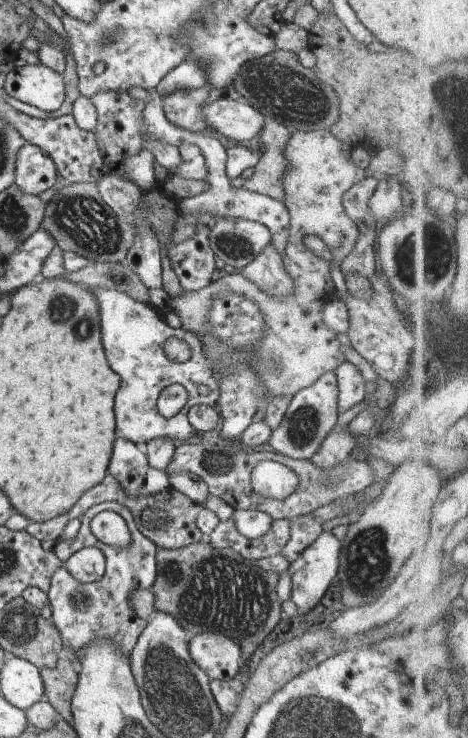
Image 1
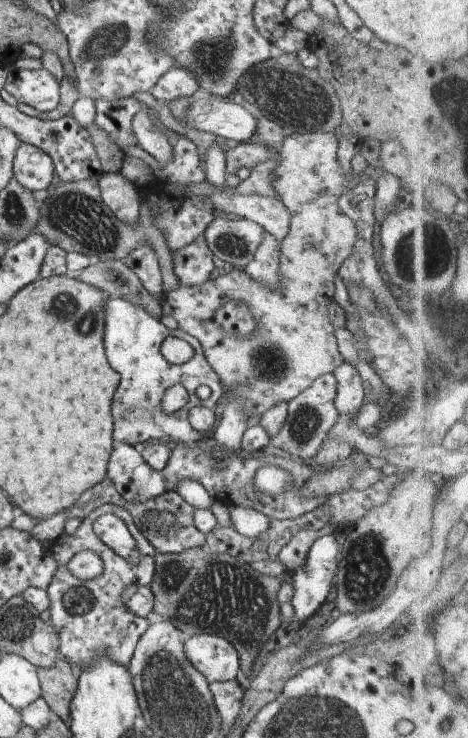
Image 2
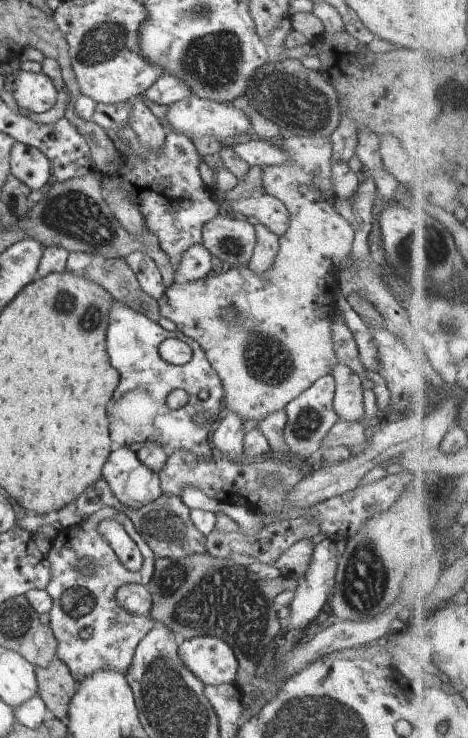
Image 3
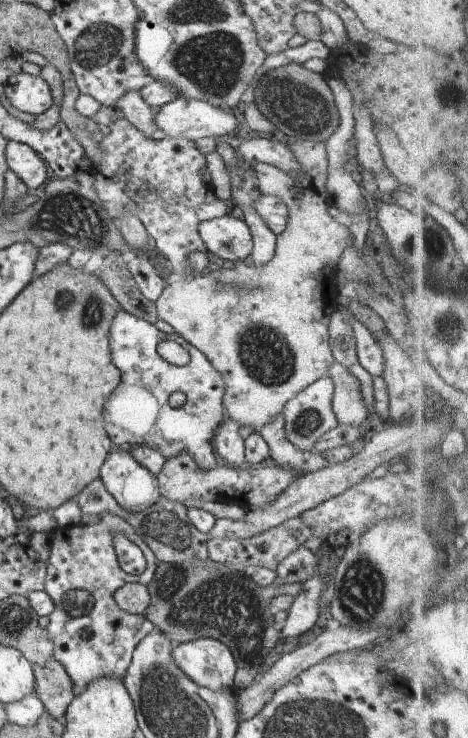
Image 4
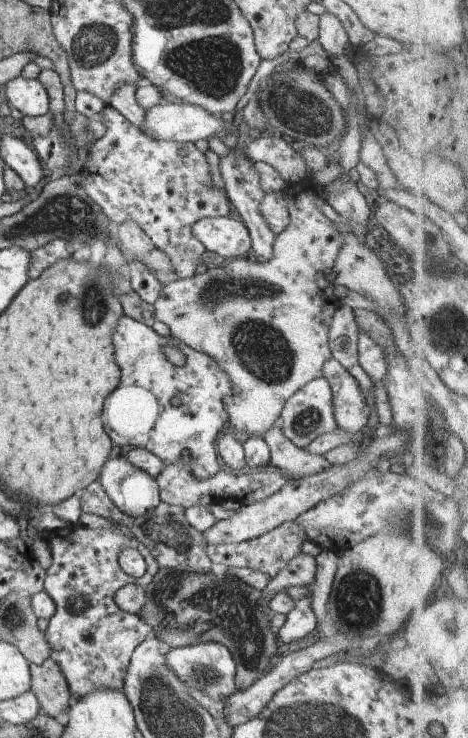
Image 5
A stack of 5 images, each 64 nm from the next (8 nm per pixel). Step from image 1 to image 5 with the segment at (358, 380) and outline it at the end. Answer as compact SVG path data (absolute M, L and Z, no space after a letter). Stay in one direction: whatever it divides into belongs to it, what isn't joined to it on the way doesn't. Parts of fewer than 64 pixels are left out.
M329 359L322 370L323 378L330 382L333 393L333 414L336 425L348 434L367 430L370 406L366 403L360 384L335 359Z

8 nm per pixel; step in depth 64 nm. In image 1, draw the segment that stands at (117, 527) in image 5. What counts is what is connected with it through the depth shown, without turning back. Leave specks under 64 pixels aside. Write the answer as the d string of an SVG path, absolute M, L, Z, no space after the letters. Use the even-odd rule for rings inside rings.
M115 501L104 502L97 506L92 506L86 514L81 517L82 526L78 536L74 540L57 541L53 552L64 564L66 560L75 554L78 550L85 547L97 547L102 550L106 556L106 570L104 576L94 583L80 583L75 580L65 567L56 568L52 576L50 590L47 593L50 606L52 607L51 623L56 626L60 637L62 638L63 648L70 648L78 659L84 656L84 648L90 642L98 638L108 638L112 644L120 646L124 654L131 655L138 638L142 635L147 621L138 618L130 606L130 600L135 591L140 589L151 589L156 582L158 574L158 564L156 554L158 546L143 536L136 527L135 519L131 511ZM103 511L116 512L124 520L132 536L132 544L128 548L116 548L116 546L107 546L96 539L96 536L90 531L90 522L92 518Z

